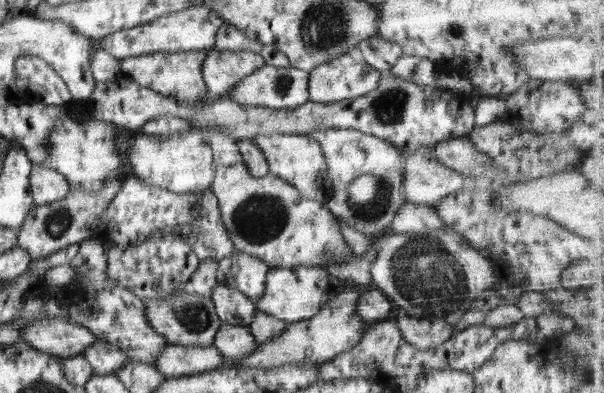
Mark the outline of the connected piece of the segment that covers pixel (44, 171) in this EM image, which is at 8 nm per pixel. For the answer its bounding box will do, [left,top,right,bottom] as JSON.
[29,161,71,206]

